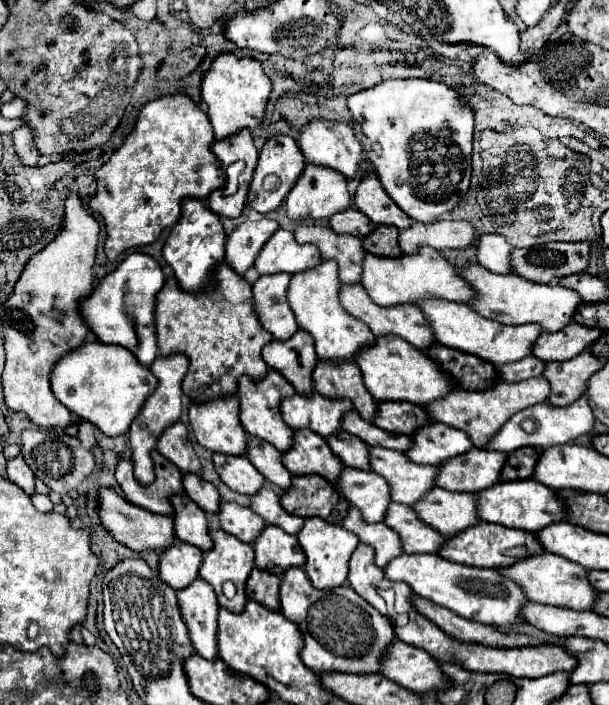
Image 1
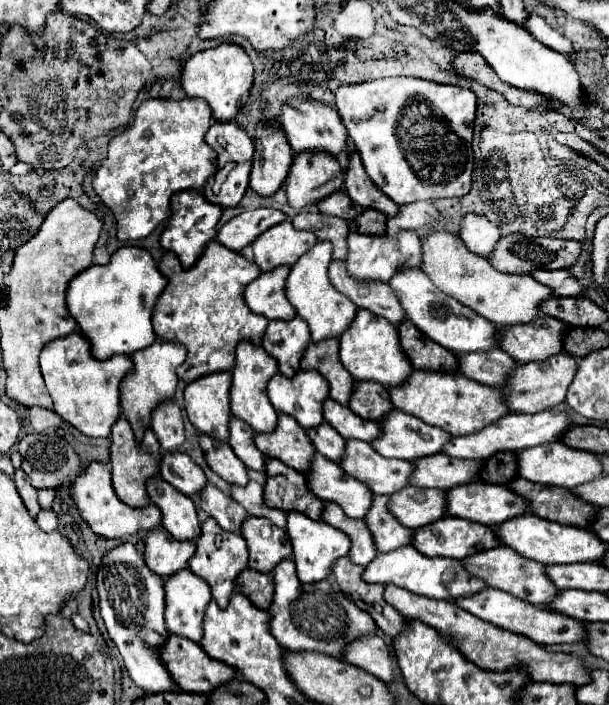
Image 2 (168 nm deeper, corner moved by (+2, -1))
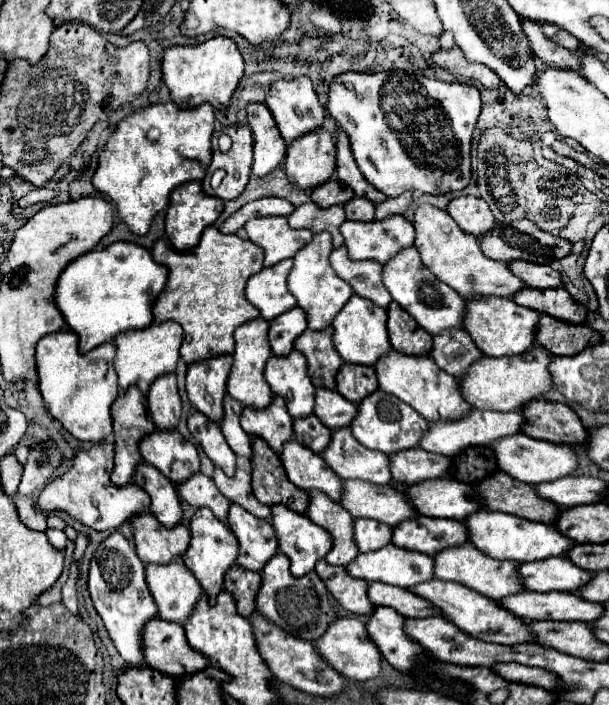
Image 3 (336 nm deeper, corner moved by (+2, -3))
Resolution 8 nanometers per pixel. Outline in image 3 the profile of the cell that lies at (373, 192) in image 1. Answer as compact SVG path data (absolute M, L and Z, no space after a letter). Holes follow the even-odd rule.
M340 132L336 136L336 148L338 148L338 156L336 156L336 178L344 184L348 184L348 188L354 190L356 196L364 196L368 200L372 200L374 204L380 204L380 200L386 200L386 196L372 188L372 184L368 184L368 180L364 180L362 172L356 166L356 160L352 156L350 150L350 142L346 132Z

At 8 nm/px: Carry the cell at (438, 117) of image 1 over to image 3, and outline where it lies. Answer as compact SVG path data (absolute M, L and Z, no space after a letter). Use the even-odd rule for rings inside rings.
M402 70L380 74L344 72L332 80L328 92L328 112L348 134L360 172L386 196L400 196L406 190L420 190L434 196L464 190L470 182L470 140L480 106L480 92L474 86L448 84Z

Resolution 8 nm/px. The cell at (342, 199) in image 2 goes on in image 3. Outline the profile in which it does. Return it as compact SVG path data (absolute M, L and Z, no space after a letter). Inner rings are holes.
M330 178L328 182L324 182L320 188L310 192L310 200L320 206L320 208L330 208L330 206L344 206L348 200L354 198L354 192L342 184L336 178Z

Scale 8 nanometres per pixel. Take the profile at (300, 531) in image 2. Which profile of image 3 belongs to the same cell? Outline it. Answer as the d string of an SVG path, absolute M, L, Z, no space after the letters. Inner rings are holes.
M276 504L276 506L272 506L272 520L270 522L272 522L274 530L276 530L280 550L292 562L290 570L292 570L294 576L298 576L298 578L300 576L306 576L308 572L314 570L316 562L322 560L330 552L332 538L328 536L328 532L324 532L324 528L320 528L318 524L312 524L304 514L296 514L290 508L284 508L282 504Z

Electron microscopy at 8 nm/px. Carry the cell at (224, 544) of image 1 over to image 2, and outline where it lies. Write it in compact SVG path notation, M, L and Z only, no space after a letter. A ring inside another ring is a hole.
M208 518L206 522L200 524L202 532L196 540L196 554L190 558L188 566L194 574L198 574L202 580L208 582L212 588L212 598L216 600L218 606L226 606L228 598L234 592L234 580L236 576L246 568L248 564L248 546L240 534L226 532L220 528L220 524L214 518Z

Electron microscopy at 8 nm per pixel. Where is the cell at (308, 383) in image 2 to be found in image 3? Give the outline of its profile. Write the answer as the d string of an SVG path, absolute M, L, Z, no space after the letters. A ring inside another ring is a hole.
M292 352L284 358L270 356L264 378L276 396L286 400L286 408L292 418L304 418L314 412L312 380L308 380L308 362L300 352Z

